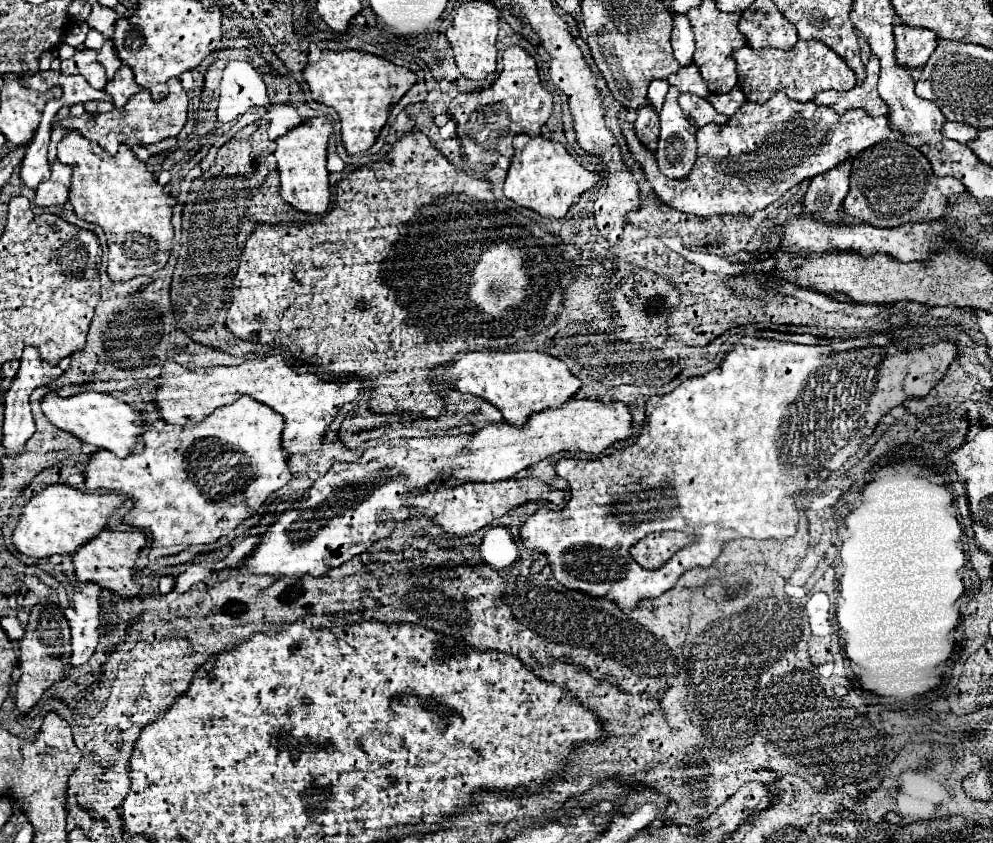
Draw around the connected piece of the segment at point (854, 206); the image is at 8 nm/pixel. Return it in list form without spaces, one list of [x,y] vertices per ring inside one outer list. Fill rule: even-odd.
[[[878,143],[852,159],[850,191],[844,199],[844,211],[876,227],[898,227],[904,223],[932,221],[944,215],[944,201],[952,193],[964,193],[966,187],[952,177],[936,179],[930,161],[908,143]]]

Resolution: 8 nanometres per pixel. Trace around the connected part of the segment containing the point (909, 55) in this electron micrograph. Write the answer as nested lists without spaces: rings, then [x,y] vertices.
[[[908,25],[894,27],[894,41],[896,41],[896,63],[902,67],[924,67],[930,59],[932,51],[938,45],[938,35],[928,29],[916,29]]]

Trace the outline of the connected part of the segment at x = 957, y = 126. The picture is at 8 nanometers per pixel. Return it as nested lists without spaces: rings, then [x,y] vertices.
[[[948,121],[948,127],[942,127],[942,133],[958,143],[968,143],[974,139],[976,135],[976,129],[974,127],[968,127],[966,123],[954,123],[954,121]]]

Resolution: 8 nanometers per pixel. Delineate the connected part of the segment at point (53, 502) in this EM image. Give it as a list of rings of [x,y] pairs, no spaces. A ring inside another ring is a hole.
[[[46,485],[24,505],[12,533],[14,547],[28,557],[50,557],[54,553],[72,555],[106,527],[108,517],[124,499],[124,495],[116,493],[82,493],[70,485]]]

